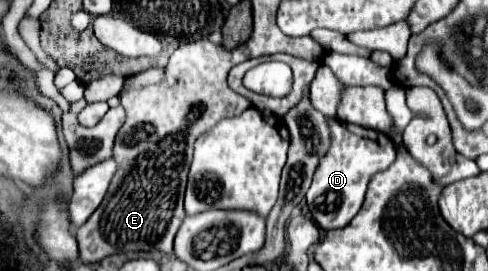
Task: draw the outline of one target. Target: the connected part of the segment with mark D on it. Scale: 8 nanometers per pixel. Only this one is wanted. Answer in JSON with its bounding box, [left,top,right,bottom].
[307,118,395,230]

